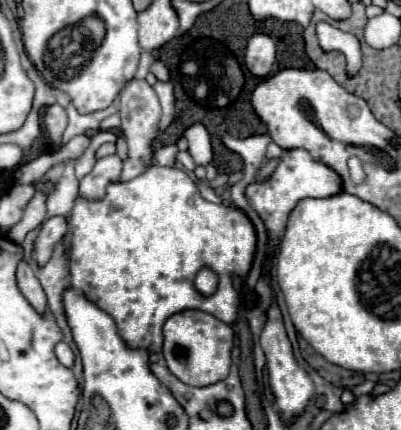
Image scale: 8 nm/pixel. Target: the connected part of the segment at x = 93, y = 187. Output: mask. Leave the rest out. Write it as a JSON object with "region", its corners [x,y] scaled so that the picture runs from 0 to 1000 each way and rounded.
{"region":[[[289,358],[249,367],[234,381],[229,400],[200,419],[195,456],[204,456],[209,465],[254,463],[269,428],[299,419],[299,400],[304,400],[304,372]]]}

